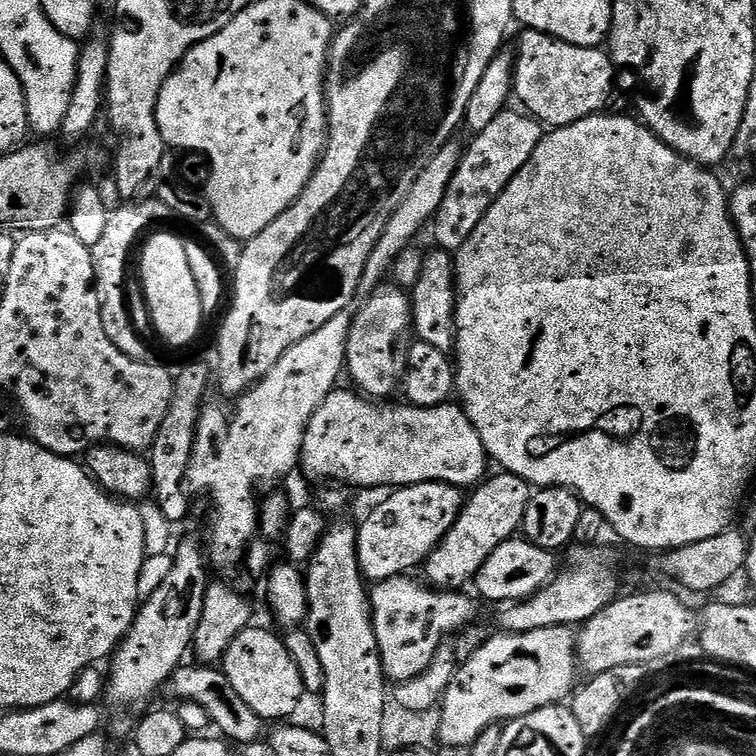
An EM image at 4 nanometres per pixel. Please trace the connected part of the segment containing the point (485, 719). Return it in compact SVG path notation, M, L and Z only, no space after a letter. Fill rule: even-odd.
M571 627L543 628L529 632L509 632L492 634L479 648L469 662L461 665L442 697L438 713L440 717L439 743L448 748L471 749L475 740L492 725L503 725L509 720L517 720L534 710L542 710L551 704L564 704L578 687L576 672L577 633Z

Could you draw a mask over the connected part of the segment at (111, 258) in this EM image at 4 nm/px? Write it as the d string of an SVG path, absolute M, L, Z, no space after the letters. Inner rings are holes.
M144 199L124 202L117 212L113 211L106 222L106 230L103 231L102 238L99 238L97 244L91 249L94 274L96 275L96 291L100 293L102 327L106 330L106 338L110 338L110 342L114 342L114 346L122 356L132 358L134 362L149 363L148 348L144 345L143 338L136 333L136 328L132 325L132 316L128 313L128 304L124 301L124 279L128 276L128 255L131 254L132 247L134 247L134 252L141 237L153 226L156 226L151 226L151 224L156 224L159 220L171 221L173 214L170 206L166 206L160 199Z

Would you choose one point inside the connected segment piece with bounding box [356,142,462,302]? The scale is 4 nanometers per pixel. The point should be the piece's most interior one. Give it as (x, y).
(419, 207)

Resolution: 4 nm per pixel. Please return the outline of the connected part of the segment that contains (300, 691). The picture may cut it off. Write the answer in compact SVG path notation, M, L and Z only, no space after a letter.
M247 627L233 640L222 659L224 676L238 690L242 702L261 716L264 721L284 722L296 712L300 699L306 696L302 674L298 674L298 666L294 666L294 658L290 658L288 647L283 639L264 628Z

